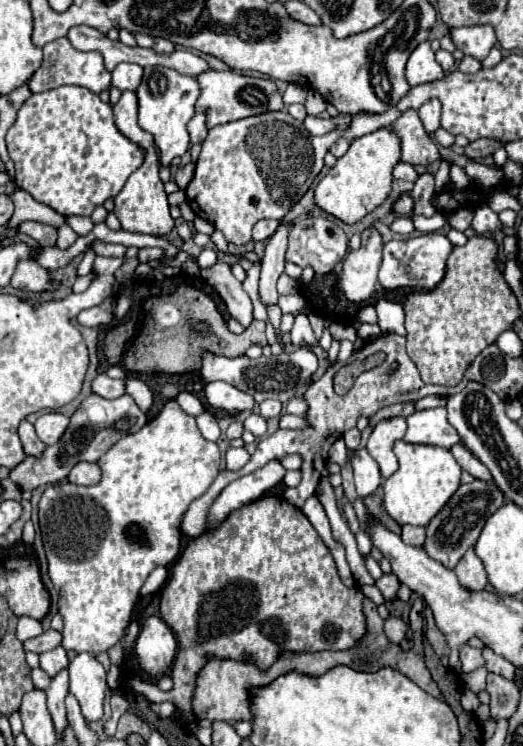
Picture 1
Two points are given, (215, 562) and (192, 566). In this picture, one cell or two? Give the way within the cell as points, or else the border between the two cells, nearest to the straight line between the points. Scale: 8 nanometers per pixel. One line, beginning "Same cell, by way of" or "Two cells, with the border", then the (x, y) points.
Same cell, by way of (202, 559)

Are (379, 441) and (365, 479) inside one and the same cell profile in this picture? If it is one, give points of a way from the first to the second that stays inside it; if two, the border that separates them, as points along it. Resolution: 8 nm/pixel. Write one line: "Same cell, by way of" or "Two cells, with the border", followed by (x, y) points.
Two cells, with the border (366, 448), (368, 450), (368, 453), (374, 458), (374, 461), (378, 463), (378, 467), (380, 468), (383, 480)

